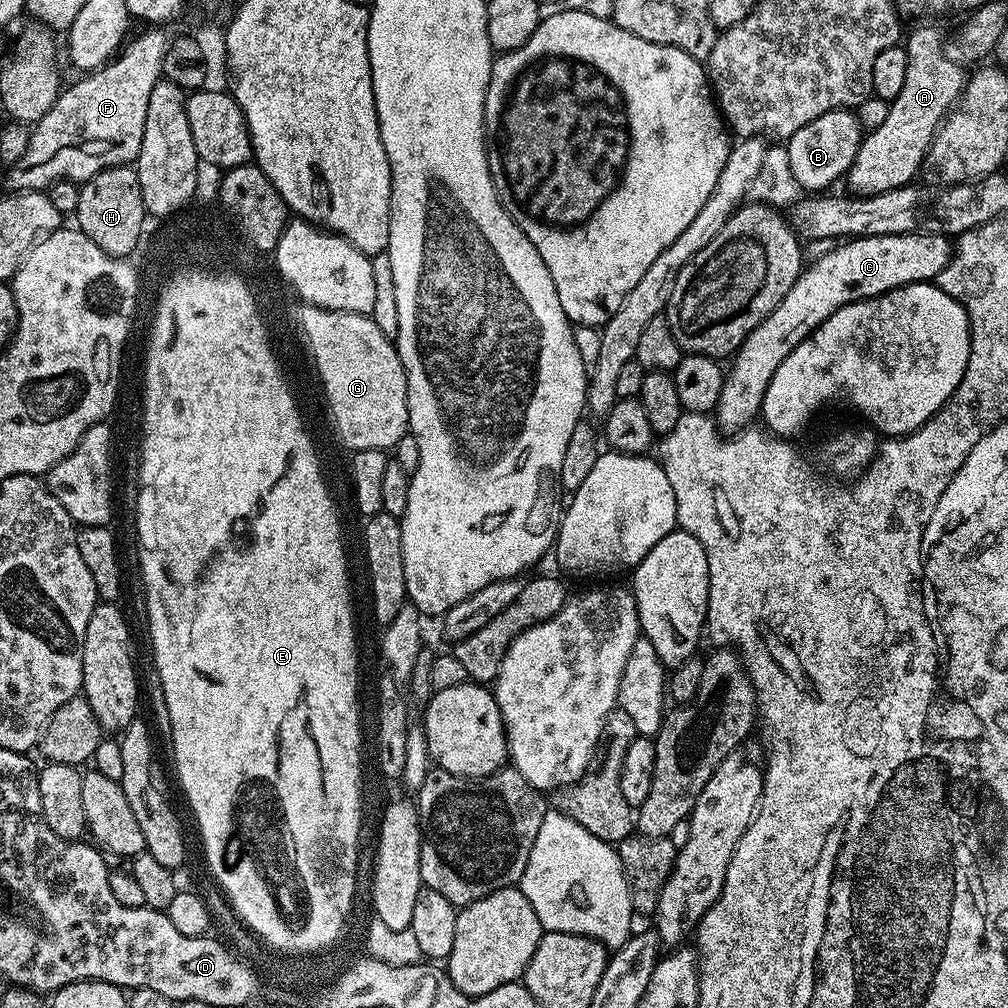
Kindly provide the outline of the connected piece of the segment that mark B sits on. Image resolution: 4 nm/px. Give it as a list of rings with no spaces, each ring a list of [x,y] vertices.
[[[839,106],[814,118],[806,126],[802,126],[786,141],[789,154],[789,166],[793,177],[801,189],[816,194],[828,190],[836,179],[843,177],[852,167],[852,159],[858,154],[862,125],[855,111],[847,112]]]

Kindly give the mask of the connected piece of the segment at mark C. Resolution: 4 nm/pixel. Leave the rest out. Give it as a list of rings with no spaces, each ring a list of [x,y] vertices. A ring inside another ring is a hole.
[[[936,230],[935,232],[884,232],[881,236],[865,234],[845,239],[841,244],[844,244],[841,248],[832,248],[825,256],[818,257],[809,268],[807,265],[794,282],[794,286],[790,286],[782,302],[778,302],[776,309],[750,335],[743,338],[739,345],[741,348],[736,352],[736,361],[733,362],[732,369],[730,367],[727,369],[720,401],[716,405],[716,412],[719,412],[720,420],[726,427],[735,429],[736,420],[746,419],[755,408],[757,411],[758,406],[763,405],[766,386],[788,349],[804,340],[831,312],[849,303],[850,296],[844,292],[856,292],[852,294],[860,298],[871,298],[883,296],[884,293],[892,288],[899,288],[902,284],[931,281],[939,277],[940,271],[948,265],[953,250],[949,237]]]

